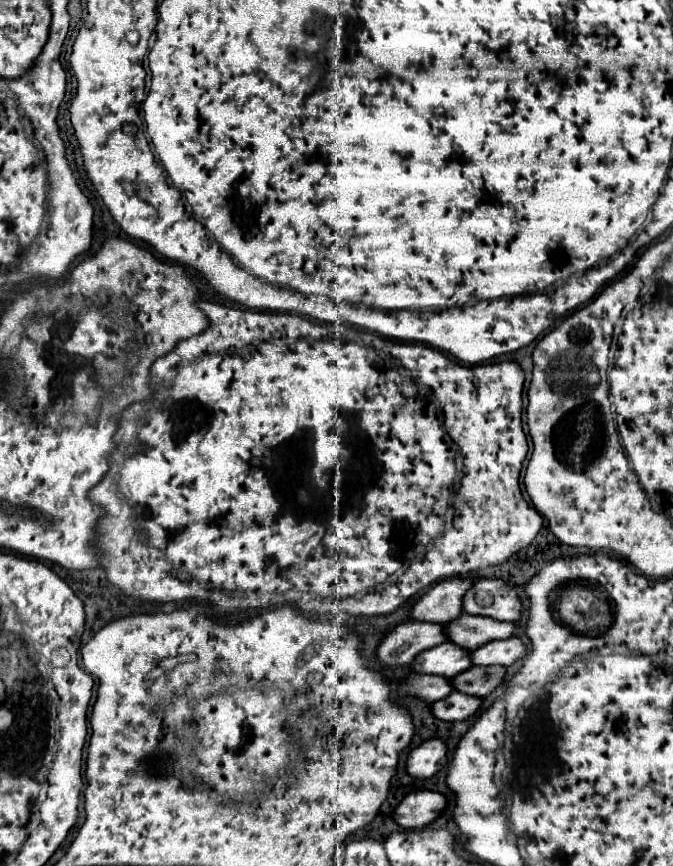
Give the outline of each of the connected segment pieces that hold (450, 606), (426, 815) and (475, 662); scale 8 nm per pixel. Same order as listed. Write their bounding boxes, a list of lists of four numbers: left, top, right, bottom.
[[410,578,474,622],[392,790,446,830],[470,638,524,666]]

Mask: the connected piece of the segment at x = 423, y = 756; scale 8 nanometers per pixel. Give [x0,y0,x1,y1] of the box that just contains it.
[406,738,446,778]

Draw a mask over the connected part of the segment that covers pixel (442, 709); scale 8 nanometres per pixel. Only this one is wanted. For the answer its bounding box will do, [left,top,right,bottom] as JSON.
[428,692,480,722]

